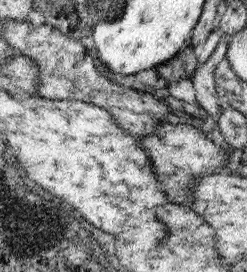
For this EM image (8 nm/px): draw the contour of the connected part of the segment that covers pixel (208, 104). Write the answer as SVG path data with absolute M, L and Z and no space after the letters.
M224 37L218 40L217 47L209 55L209 59L202 65L197 64L190 79L195 89L195 102L211 115L213 120L217 119L221 109L220 100L214 89L213 71L218 64L226 61L226 43Z

